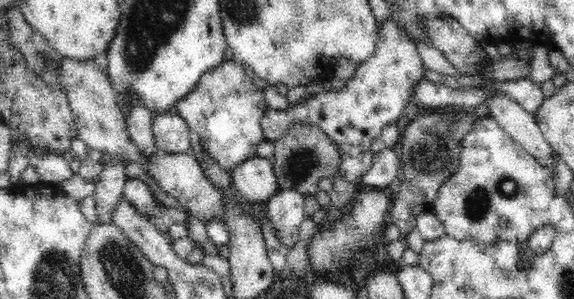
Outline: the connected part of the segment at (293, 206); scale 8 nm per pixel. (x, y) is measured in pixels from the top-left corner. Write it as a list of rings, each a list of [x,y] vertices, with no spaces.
[[[281,189],[266,201],[275,237],[289,250],[299,239],[300,225],[305,217],[303,199],[298,191]]]

